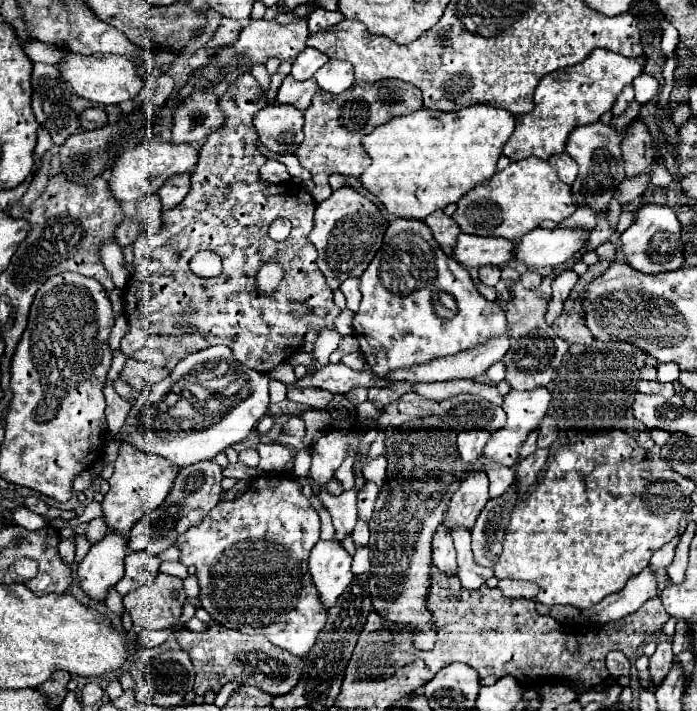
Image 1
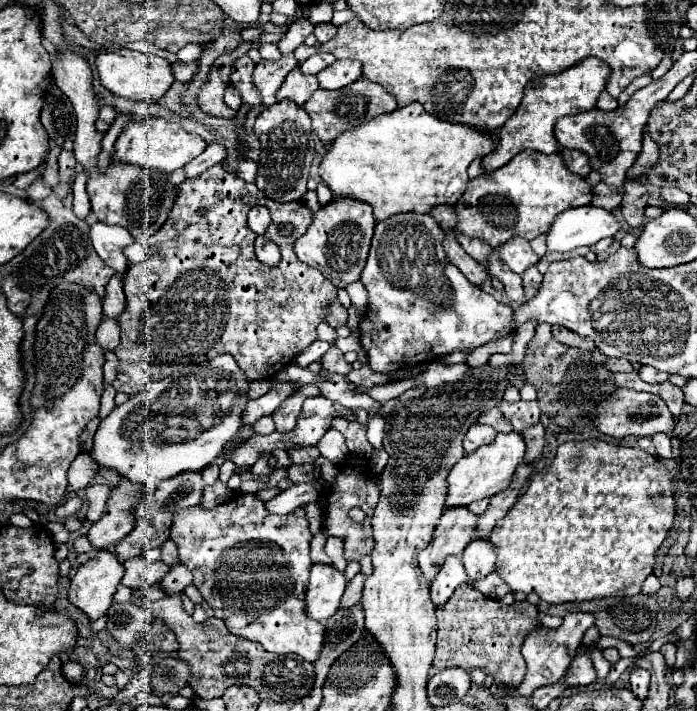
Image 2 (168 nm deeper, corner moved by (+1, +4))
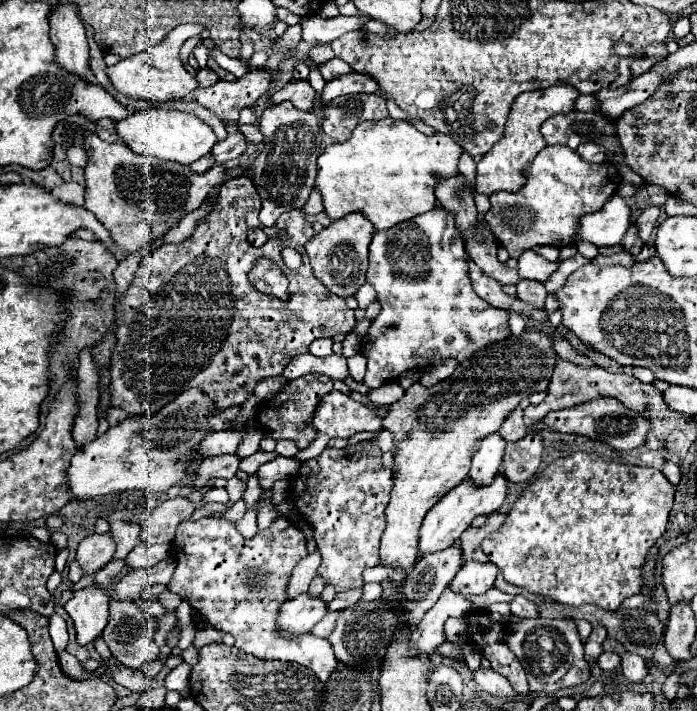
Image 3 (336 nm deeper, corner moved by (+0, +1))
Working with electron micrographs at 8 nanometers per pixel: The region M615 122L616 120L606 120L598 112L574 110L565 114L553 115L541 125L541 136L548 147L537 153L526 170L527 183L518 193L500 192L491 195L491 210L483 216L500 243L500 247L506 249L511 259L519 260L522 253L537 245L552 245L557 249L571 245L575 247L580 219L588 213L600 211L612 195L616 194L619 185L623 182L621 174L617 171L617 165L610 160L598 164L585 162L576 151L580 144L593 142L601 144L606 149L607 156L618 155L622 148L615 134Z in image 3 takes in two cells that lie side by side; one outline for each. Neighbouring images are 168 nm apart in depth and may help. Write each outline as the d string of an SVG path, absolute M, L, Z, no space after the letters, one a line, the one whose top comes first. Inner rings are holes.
M569 111L553 115L541 125L540 132L547 146L559 145L576 150L583 143L601 144L609 157L622 151L615 134L616 120L606 120L598 112Z
M551 145L539 151L526 170L526 177L527 183L518 193L500 192L491 195L491 210L483 216L500 247L506 249L511 259L517 260L522 253L537 245L552 245L557 249L571 245L575 247L580 219L588 213L600 211L623 182L617 165L612 161L598 164L585 162L576 150L559 145Z

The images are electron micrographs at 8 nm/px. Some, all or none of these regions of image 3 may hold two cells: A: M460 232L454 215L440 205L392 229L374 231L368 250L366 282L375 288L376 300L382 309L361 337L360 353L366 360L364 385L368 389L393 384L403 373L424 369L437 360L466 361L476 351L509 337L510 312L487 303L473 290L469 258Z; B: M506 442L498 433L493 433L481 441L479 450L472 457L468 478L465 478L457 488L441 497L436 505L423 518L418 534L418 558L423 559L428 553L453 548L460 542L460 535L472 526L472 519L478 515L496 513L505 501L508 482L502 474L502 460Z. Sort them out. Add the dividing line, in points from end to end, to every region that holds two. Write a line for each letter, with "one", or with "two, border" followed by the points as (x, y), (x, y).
A: one
B: two, border (501, 474), (483, 487), (478, 487), (471, 483), (468, 477)

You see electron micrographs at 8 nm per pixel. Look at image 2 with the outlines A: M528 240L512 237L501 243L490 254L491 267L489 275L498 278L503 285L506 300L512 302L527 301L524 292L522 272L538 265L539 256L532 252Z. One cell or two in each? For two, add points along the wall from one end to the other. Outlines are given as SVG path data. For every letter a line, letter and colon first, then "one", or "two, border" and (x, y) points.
A: two, border (493, 253), (503, 264), (516, 273), (521, 274)

